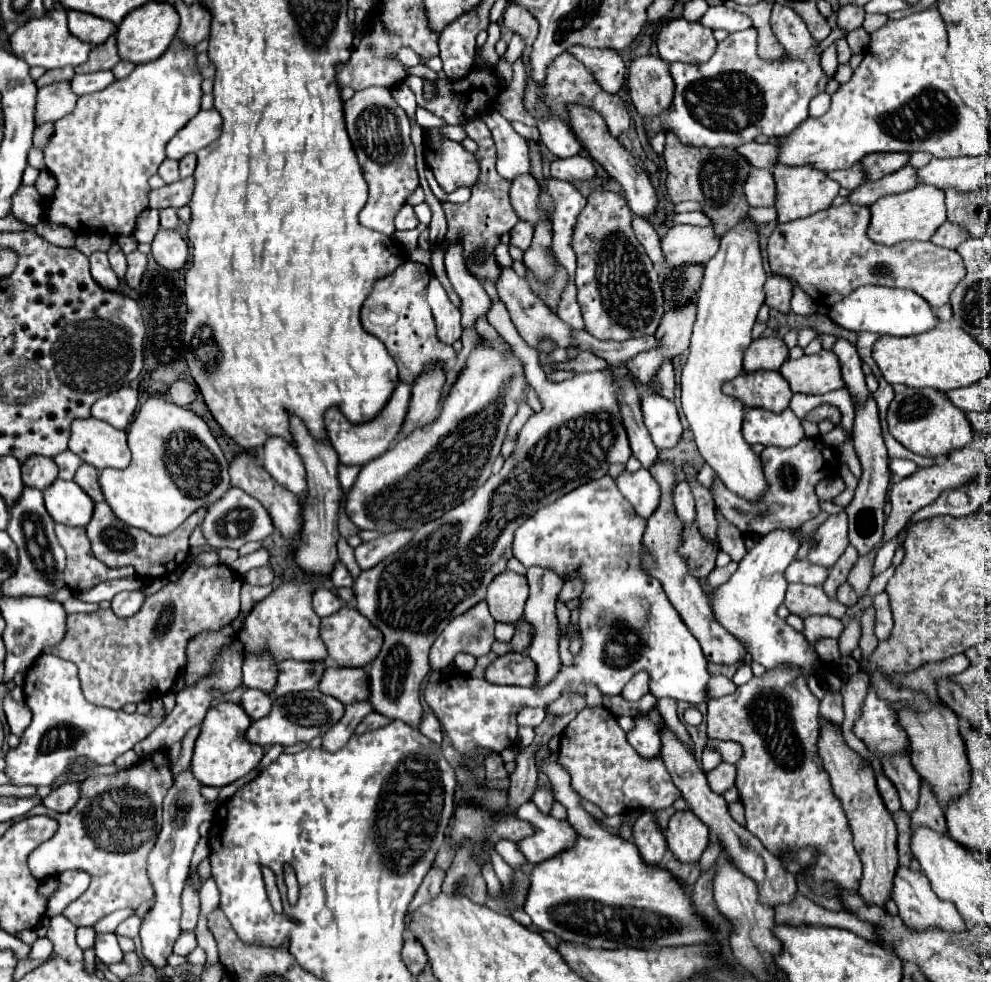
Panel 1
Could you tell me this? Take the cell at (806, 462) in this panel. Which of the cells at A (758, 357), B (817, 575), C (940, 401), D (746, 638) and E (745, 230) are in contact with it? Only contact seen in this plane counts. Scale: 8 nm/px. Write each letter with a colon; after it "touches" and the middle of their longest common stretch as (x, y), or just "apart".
A: apart
B: apart
C: apart
D: touches (779, 527)
E: touches (730, 489)

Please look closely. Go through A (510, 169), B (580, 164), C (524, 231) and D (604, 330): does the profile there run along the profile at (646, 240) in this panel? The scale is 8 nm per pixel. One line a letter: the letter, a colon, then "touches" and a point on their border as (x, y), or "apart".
A: apart
B: apart
C: apart
D: touches (641, 243)

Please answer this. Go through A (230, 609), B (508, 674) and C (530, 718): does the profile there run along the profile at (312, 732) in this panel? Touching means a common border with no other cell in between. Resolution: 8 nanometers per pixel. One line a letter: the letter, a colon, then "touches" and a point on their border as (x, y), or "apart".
A: apart
B: apart
C: apart

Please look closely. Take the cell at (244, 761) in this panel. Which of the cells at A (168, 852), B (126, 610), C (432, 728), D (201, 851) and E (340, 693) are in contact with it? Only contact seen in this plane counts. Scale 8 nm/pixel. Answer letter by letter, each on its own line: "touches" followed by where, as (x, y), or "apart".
A: touches (195, 776)
B: apart
C: apart
D: apart
E: apart

